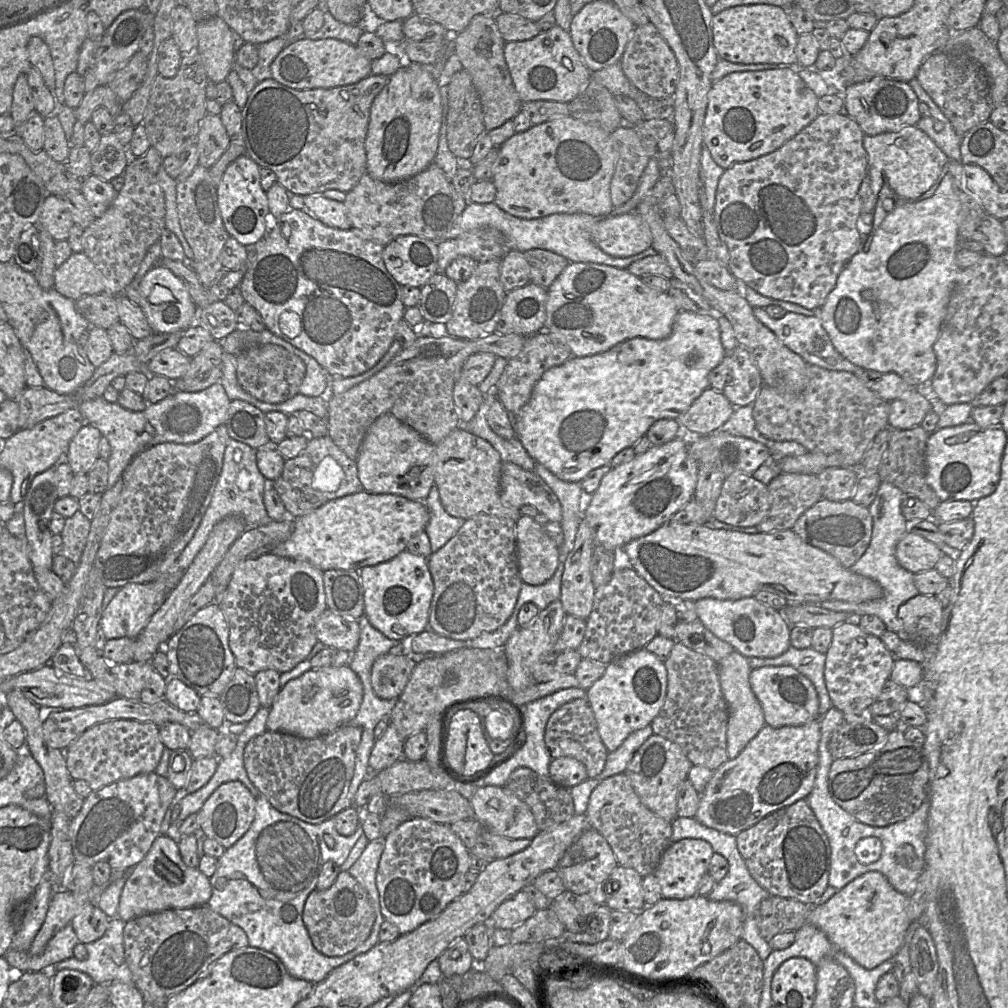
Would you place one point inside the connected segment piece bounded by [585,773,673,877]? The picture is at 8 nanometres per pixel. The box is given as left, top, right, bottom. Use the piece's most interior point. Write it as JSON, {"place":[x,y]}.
{"place":[638,837]}

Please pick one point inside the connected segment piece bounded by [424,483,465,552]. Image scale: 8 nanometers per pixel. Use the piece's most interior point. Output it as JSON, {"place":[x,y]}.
{"place":[441,527]}

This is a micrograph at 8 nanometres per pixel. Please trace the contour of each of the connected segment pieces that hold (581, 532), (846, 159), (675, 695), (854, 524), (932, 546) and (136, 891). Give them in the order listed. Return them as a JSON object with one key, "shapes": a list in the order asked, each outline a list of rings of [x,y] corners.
{"shapes":[[[[584,518],[579,522],[572,550],[564,562],[560,602],[567,615],[589,617],[595,594],[591,576],[591,555],[595,546],[592,530]]],[[[845,113],[819,114],[806,128],[786,142],[780,149],[762,157],[736,163],[721,176],[716,192],[714,217],[720,238],[729,252],[728,269],[737,280],[742,280],[759,294],[776,300],[787,301],[806,309],[820,309],[829,293],[836,286],[839,274],[848,261],[860,250],[862,236],[858,220],[862,214],[860,187],[868,175],[868,153],[864,148],[862,128]]],[[[675,642],[664,666],[666,695],[663,706],[650,724],[653,735],[677,744],[693,765],[714,771],[729,759],[726,751],[728,705],[720,686],[718,663]]],[[[821,499],[798,518],[792,530],[804,542],[832,555],[844,568],[850,569],[870,544],[872,523],[868,507],[861,506],[852,499],[841,502]]],[[[911,530],[906,532],[895,548],[898,563],[913,574],[935,568],[943,554],[935,543]]],[[[161,834],[144,859],[127,873],[120,897],[118,917],[128,922],[144,914],[204,906],[207,905],[211,893],[209,878],[198,868],[185,865],[179,853],[178,842],[166,834]]]]}

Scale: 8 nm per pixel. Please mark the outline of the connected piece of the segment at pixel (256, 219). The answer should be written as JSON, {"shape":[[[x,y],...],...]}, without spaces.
{"shape":[[[245,153],[227,166],[217,187],[218,206],[224,226],[230,236],[244,246],[253,245],[265,236],[272,216],[269,210],[267,193],[260,183],[259,167]]]}

